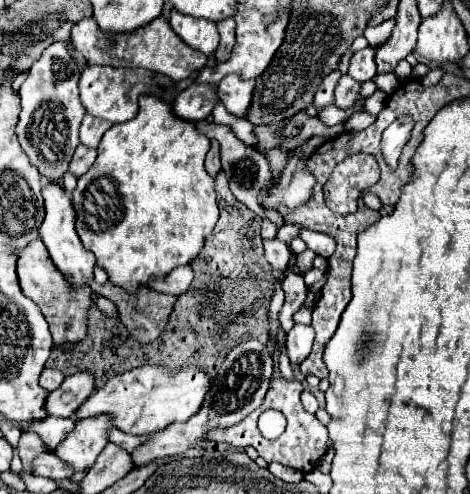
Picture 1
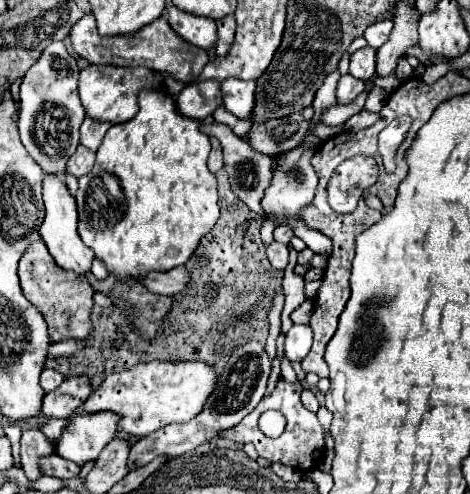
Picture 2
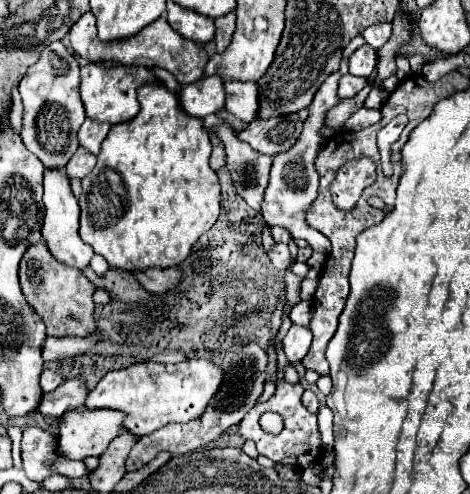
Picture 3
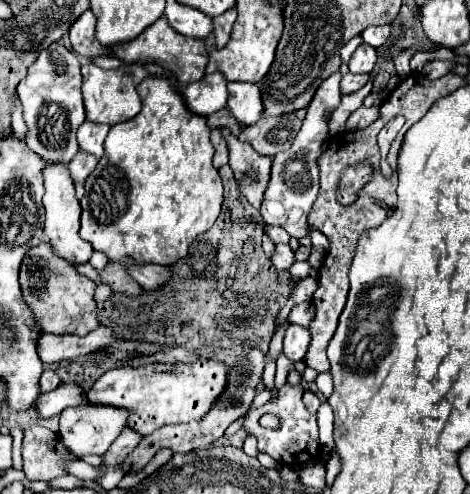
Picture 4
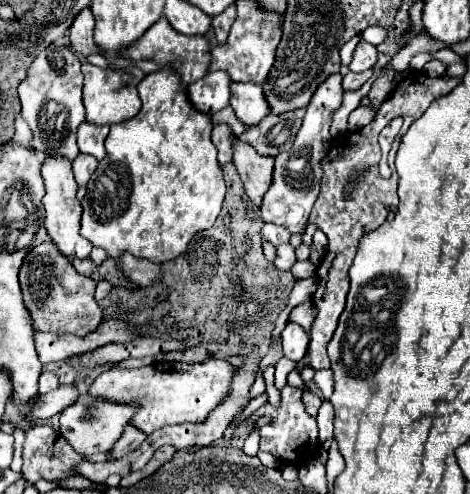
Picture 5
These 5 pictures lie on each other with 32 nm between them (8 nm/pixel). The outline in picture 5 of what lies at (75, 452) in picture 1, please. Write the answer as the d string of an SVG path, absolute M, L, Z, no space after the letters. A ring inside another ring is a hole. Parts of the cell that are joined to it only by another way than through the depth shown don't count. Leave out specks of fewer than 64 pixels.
M82 394L72 406L68 406L62 412L60 434L64 438L68 438L72 448L76 448L76 452L80 452L84 456L90 456L96 452L110 452L112 446L122 436L126 424L136 414L136 410L138 410L136 404L120 404L120 402L112 402L112 400L100 400L92 394Z

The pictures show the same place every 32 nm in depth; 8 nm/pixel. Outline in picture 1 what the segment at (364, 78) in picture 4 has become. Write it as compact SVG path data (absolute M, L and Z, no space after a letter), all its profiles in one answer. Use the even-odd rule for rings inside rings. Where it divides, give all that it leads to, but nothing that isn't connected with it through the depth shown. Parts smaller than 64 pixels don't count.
M344 74L336 86L336 106L338 108L348 108L356 102L356 98L360 96L360 90L362 90L362 84L358 80L354 80L352 76Z

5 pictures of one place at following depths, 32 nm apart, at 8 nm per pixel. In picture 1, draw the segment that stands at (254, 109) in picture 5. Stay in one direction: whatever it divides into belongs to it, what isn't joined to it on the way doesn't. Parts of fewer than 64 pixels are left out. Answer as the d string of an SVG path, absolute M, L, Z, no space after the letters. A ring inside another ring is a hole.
M226 76L218 84L218 96L226 110L238 118L246 116L252 104L254 80L240 80L240 76Z

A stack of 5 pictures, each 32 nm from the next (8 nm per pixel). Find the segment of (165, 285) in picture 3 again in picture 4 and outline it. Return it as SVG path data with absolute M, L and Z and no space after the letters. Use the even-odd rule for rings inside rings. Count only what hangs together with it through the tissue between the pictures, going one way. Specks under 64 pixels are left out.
M132 258L126 260L126 272L144 288L144 290L152 290L152 288L158 288L166 282L168 278L168 270L164 266L158 266L158 264L136 264Z

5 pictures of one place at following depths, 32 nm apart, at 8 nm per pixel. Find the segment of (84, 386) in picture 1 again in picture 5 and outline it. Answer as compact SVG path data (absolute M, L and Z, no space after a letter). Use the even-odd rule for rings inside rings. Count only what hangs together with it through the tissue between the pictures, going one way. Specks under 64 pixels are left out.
M60 386L44 396L38 396L36 402L30 406L28 414L26 414L26 420L28 422L34 422L34 420L48 420L56 414L60 414L66 406L70 406L74 400L78 398L78 392L76 388L72 386Z

